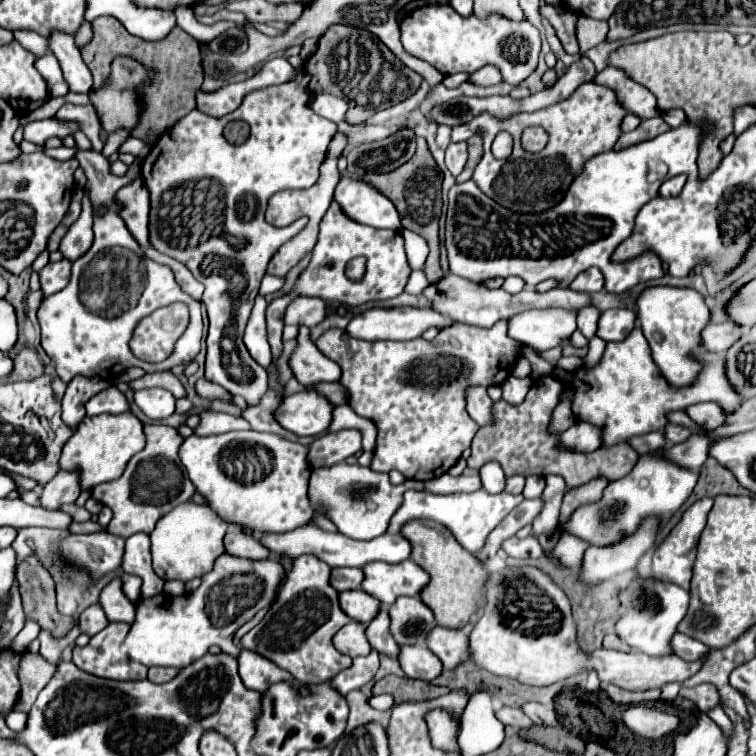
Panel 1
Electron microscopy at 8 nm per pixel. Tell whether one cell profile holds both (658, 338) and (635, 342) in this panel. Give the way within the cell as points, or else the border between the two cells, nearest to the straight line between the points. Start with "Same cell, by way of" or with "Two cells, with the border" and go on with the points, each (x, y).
Two cells, with the border (638, 325), (641, 326), (644, 337), (648, 340), (652, 359), (660, 368), (664, 379), (672, 387), (680, 389)

